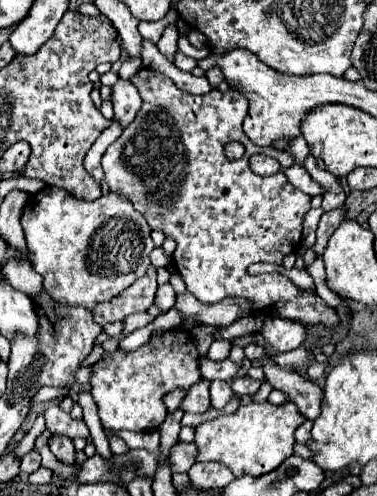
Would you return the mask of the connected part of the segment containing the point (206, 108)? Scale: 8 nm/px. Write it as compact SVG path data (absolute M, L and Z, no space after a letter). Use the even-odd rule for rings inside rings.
M148 68L141 69L131 78L131 82L137 86L143 98L143 106L133 124L129 124L129 128L125 128L123 134L107 148L103 156L105 180L111 192L125 196L147 218L151 228L161 228L165 236L175 238L177 250L173 262L187 290L207 304L221 302L229 296L241 296L251 300L255 310L269 310L273 308L273 304L277 304L277 300L299 296L301 290L277 272L265 276L247 274L247 266L253 262L265 260L281 264L283 256L295 250L301 242L301 222L305 212L311 208L311 196L289 184L283 174L283 170L295 162L293 156L271 146L255 146L245 136L241 124L247 114L249 102L237 90L219 92L217 88L213 88L205 96L191 96L189 92L179 90L164 74ZM233 140L245 146L243 156L273 156L281 162L283 170L273 176L257 176L251 172L247 158L229 160L225 156L225 144Z

